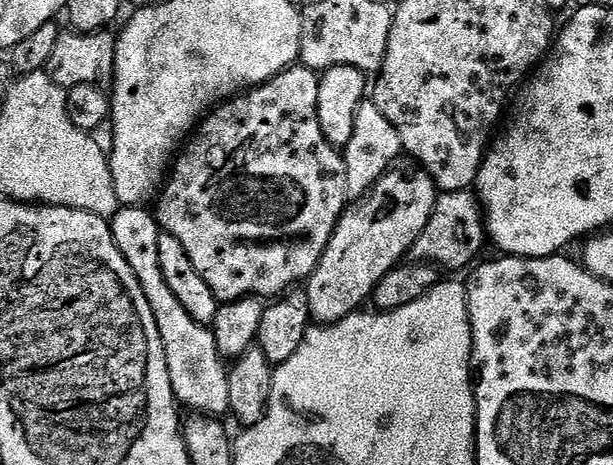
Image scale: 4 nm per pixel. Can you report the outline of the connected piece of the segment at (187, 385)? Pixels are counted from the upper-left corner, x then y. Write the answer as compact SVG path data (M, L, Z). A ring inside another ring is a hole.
M146 206L119 207L118 213L110 220L110 229L120 254L124 254L128 266L132 266L132 274L136 274L140 282L140 290L144 290L144 298L148 298L148 306L152 306L156 330L160 330L160 342L164 346L168 378L172 382L175 401L183 409L191 408L189 411L194 414L225 417L230 410L228 402L230 374L227 361L216 346L213 331L207 325L196 322L184 310L184 306L180 306L176 294L168 290L168 282L164 282L164 273L160 271L159 253L162 232L155 213Z

